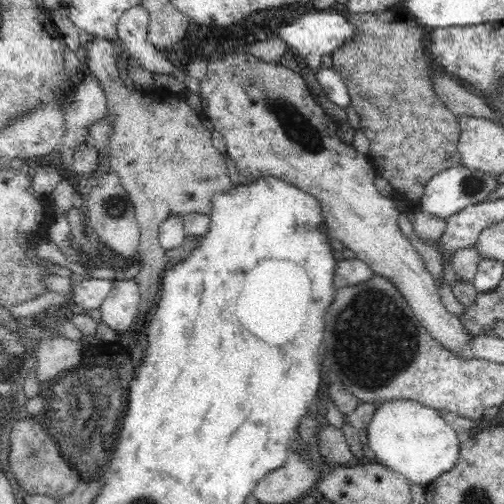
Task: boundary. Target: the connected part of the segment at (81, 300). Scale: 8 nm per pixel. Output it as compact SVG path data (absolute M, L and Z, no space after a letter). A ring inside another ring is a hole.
M89 279L78 281L72 286L71 299L80 310L96 316L104 299L112 290L112 279Z

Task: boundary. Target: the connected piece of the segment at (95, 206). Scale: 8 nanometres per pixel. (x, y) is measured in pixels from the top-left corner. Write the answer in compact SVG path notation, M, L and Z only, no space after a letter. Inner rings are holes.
M110 172L102 176L102 180L92 188L85 208L88 211L89 226L94 232L98 232L98 236L112 248L114 253L128 256L137 252L141 230L128 191L122 186L118 173Z

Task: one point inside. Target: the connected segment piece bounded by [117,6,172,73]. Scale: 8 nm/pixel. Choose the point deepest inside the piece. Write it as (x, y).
(132, 29)

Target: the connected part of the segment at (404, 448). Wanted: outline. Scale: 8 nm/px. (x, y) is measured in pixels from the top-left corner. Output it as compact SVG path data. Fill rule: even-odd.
M413 400L386 401L379 404L366 429L378 463L400 474L410 485L428 487L458 463L462 445L458 433L432 407Z

